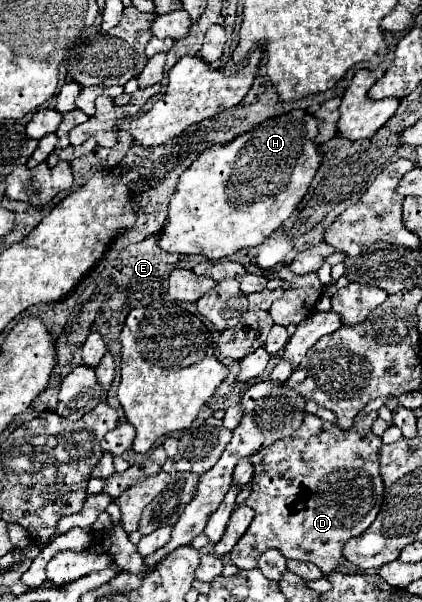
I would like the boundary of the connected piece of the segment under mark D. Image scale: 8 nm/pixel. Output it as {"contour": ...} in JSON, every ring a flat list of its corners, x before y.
{"contour":[[370,412,370,414,364,416,364,420,362,420,358,426,352,426,350,430,340,430,340,428,338,428,336,424,332,424,332,422,326,422,326,420,322,420,322,418,314,416,314,414,306,414,302,426,296,430,296,434,294,434,292,438,278,440,278,442,274,442,272,446,268,446,268,448,264,448,264,450,260,450,260,452,256,452,256,454,250,456,250,462,252,462,252,466,254,466,254,478,252,478,252,484,250,484,250,496,246,498,244,504,250,506,250,508,256,512,256,516,254,516,254,522,252,522,252,526,250,526,250,532,248,532,246,536,242,536,240,542,232,548,230,560,234,562,234,566,238,566,238,568,256,568,260,554,266,552,266,550,270,550,270,548,278,548,288,560,312,562,312,564,316,564,324,574,330,574,330,572,334,572,334,570,340,566,340,562,342,562,342,558,344,558,344,556,342,556,342,546,344,546,350,538,360,536,360,534,374,522,374,518,376,518,376,514,378,514,378,510,380,510,380,504,382,504,384,484,382,484,382,478,380,478,380,470,378,470,378,454,380,454,382,440,370,432,370,426,372,426,372,422,374,422,376,418,378,418,378,412]]}

